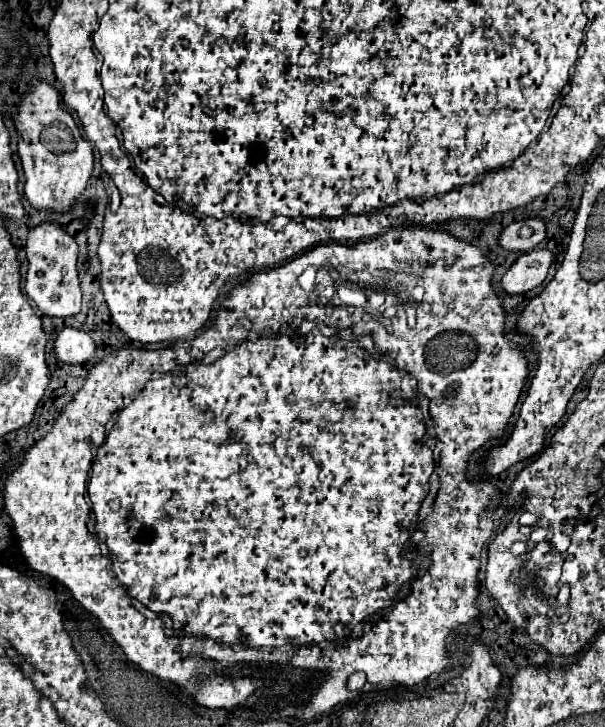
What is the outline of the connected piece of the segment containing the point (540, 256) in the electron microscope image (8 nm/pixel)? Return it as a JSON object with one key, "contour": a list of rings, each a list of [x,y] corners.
{"contour":[[[534,249],[534,251],[522,253],[518,261],[502,277],[502,287],[510,295],[536,289],[538,285],[544,283],[552,261],[554,257],[548,249]]]}

